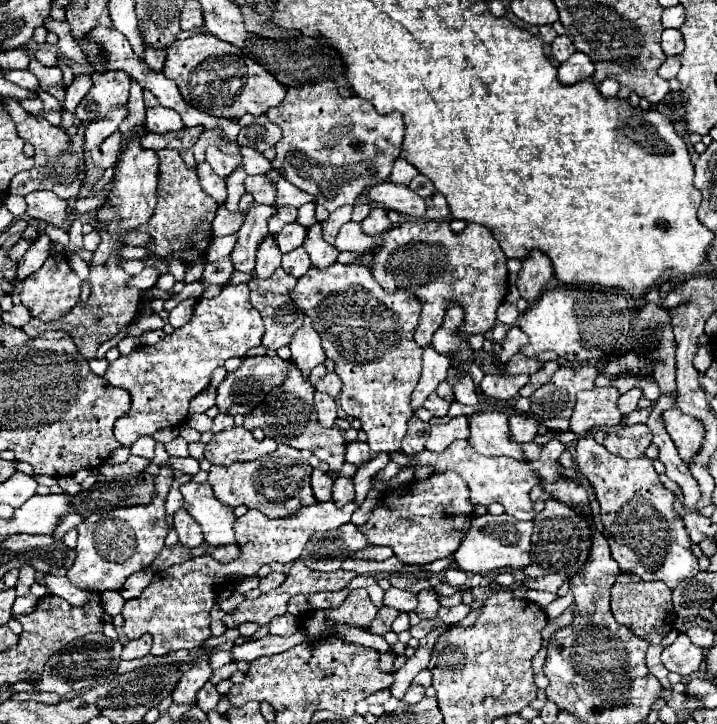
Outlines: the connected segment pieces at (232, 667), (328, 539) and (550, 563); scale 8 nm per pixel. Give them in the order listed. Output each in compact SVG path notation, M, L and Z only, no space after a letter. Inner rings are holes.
M230 662L230 664L222 666L220 670L216 670L216 672L212 674L212 678L210 678L210 680L212 680L214 684L218 684L218 682L222 682L222 680L228 680L234 672L236 672L236 664L234 664L234 662Z
M344 524L332 532L314 532L304 546L302 558L314 570L334 572L338 570L338 558L344 560L368 546L368 540L354 524Z
M546 500L546 508L534 516L532 564L528 564L528 568L522 568L520 572L530 578L548 572L564 572L568 576L574 576L576 570L580 570L582 564L586 562L588 544L590 544L588 522L580 514L570 510L566 504L558 500Z

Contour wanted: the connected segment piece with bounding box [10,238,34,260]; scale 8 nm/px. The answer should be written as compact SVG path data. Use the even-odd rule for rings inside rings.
M22 238L20 242L16 242L14 246L12 246L12 250L10 250L10 258L12 260L20 260L26 252L28 252L28 248L34 244L34 240L26 240L26 238Z

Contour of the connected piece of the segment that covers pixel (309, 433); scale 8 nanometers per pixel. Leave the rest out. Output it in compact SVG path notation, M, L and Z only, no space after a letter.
M294 364L292 370L288 372L288 380L280 388L272 388L272 392L266 396L266 400L256 410L252 410L250 414L244 416L244 428L246 430L262 428L264 434L274 438L276 442L290 444L292 448L298 448L298 450L310 450L322 462L330 464L330 470L338 474L345 463L346 442L338 428L328 430L318 424L314 404L312 404L314 392L316 390L312 388L312 384L302 378L300 370Z

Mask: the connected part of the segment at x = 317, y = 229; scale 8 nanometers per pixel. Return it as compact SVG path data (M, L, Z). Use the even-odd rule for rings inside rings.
M316 222L314 226L308 228L306 240L304 240L304 250L308 252L308 256L312 260L312 266L316 266L316 268L326 268L326 266L334 264L338 254L340 254L334 244L328 244L324 240L320 222Z

